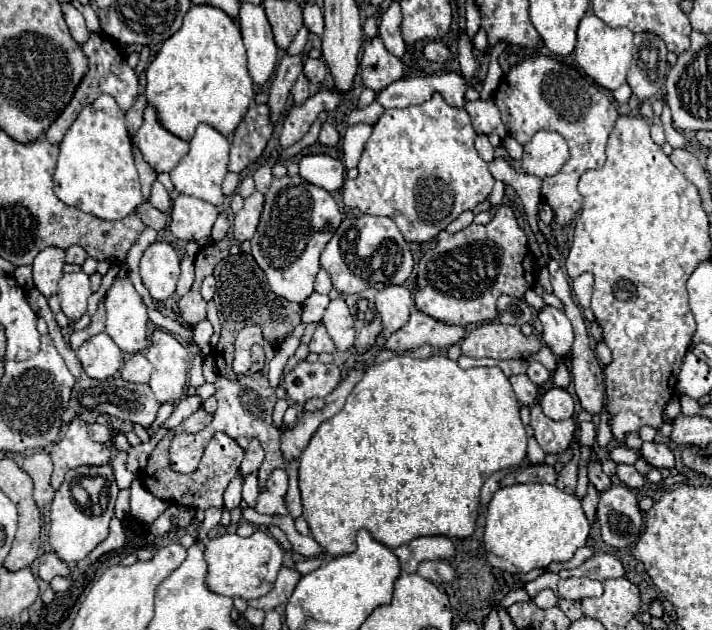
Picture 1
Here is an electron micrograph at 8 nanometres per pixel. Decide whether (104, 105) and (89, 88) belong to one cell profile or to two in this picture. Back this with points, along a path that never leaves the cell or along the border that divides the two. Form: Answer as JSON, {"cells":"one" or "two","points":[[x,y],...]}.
{"cells":"two","points":[[62,140],[70,125],[80,114],[80,111],[85,106],[94,103],[100,95],[106,94],[114,97],[120,109],[125,112]]}

